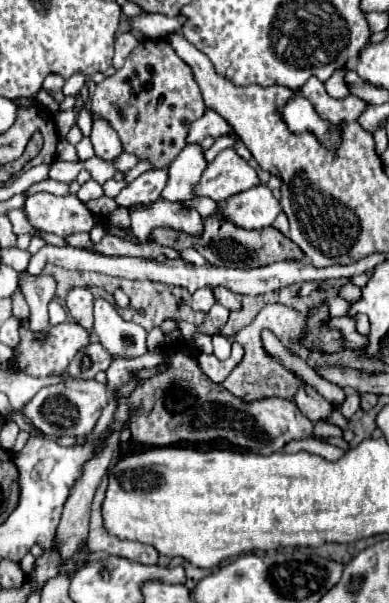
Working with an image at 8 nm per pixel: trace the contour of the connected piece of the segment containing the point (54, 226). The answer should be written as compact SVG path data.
M73 181L69 184L70 193L64 195L64 197L56 197L56 195L50 195L50 193L36 193L32 197L26 199L26 215L30 219L30 223L36 227L36 229L42 229L42 231L48 231L48 233L56 233L60 237L68 237L68 235L74 235L74 233L90 233L92 227L102 227L108 235L116 235L124 241L130 241L134 245L140 245L140 241L136 239L136 235L132 231L124 231L116 225L112 225L106 217L100 217L98 221L94 219L94 213L78 199L77 192L81 185L77 181Z

